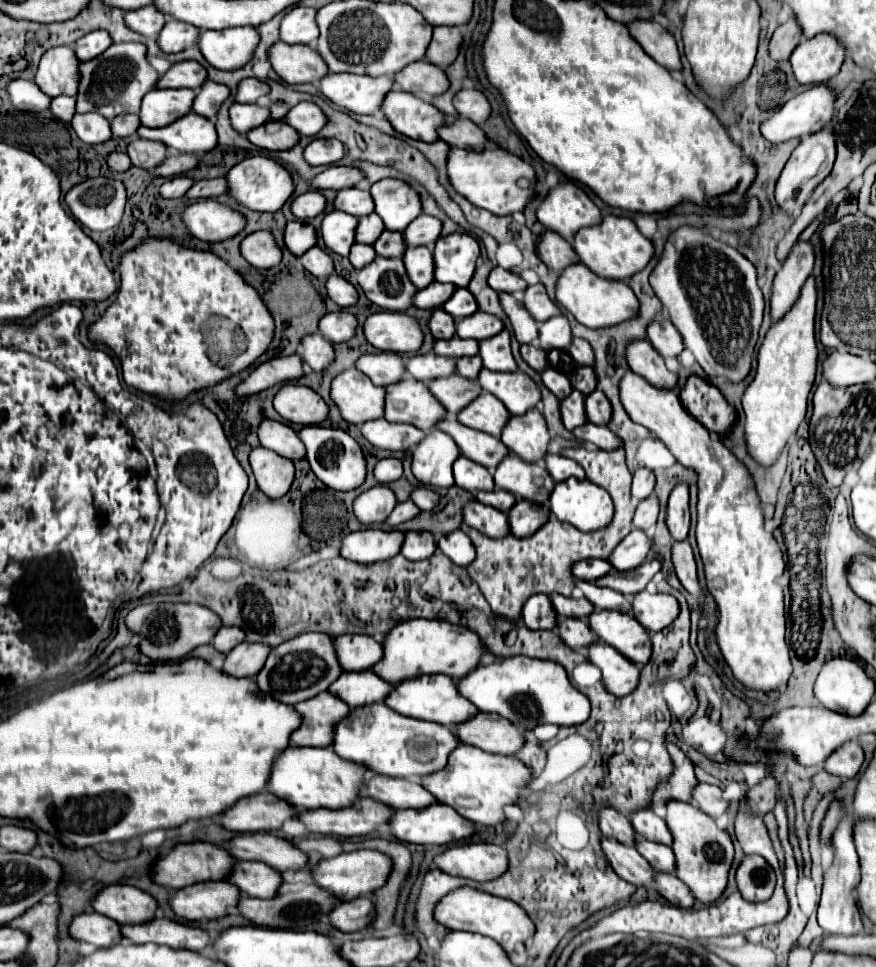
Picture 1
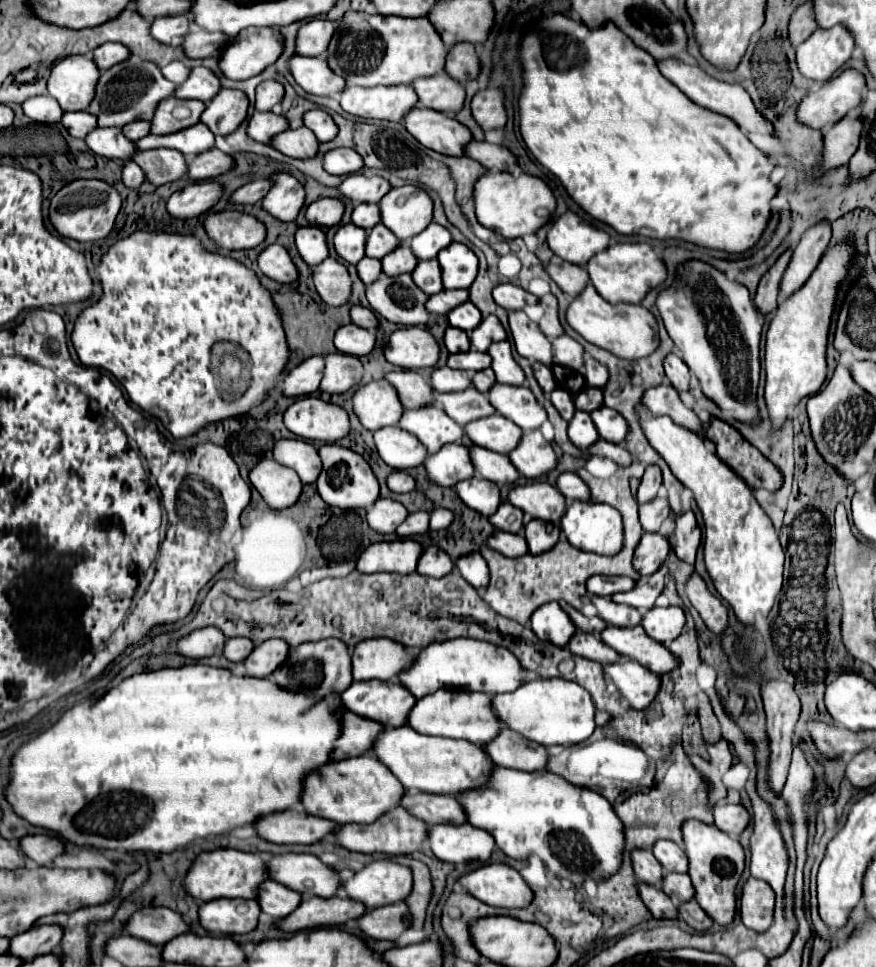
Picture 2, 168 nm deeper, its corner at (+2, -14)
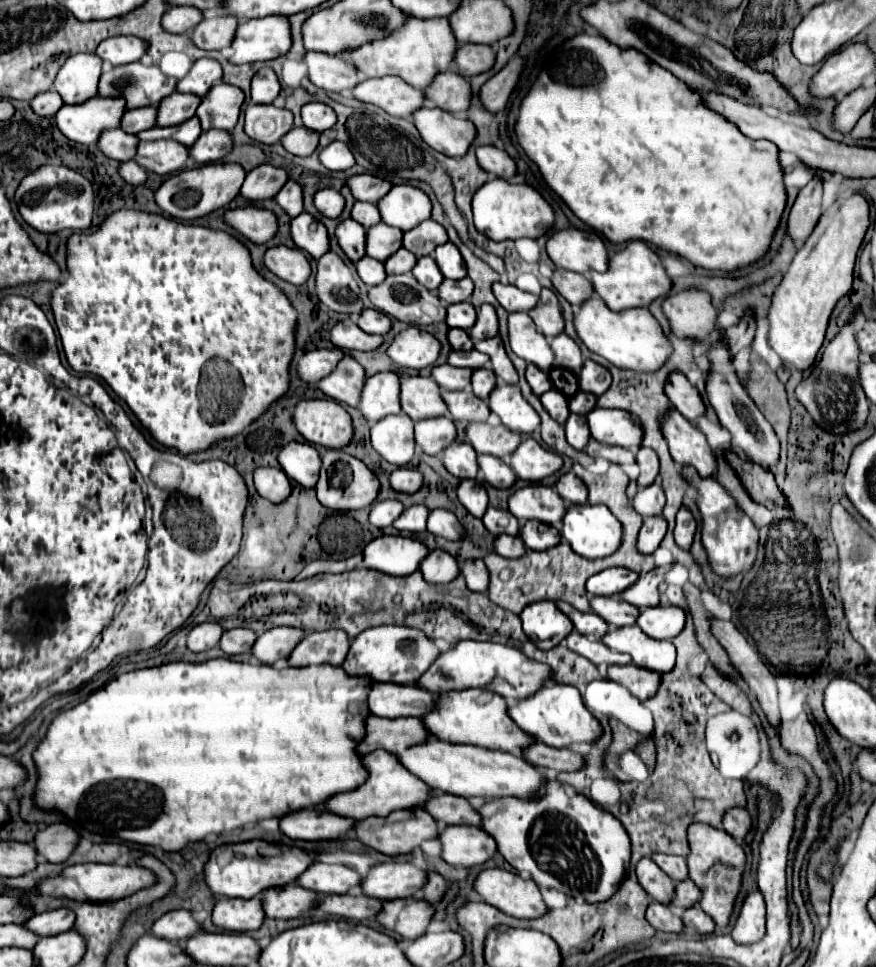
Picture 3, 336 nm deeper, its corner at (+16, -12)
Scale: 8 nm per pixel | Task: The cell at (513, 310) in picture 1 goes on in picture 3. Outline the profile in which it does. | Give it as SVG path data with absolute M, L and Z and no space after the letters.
M510 313L508 331L510 331L512 351L520 359L534 363L544 373L548 373L554 363L554 353L548 345L548 339L540 331L536 331L536 325L530 319L530 315L528 313Z

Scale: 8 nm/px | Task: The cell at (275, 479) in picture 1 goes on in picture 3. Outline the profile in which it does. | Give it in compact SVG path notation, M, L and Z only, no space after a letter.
M260 467L254 471L254 485L256 491L272 501L272 503L282 503L290 495L290 481L282 469L276 467Z

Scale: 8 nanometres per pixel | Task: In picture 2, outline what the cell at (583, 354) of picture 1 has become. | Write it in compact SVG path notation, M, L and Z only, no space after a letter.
M584 355L584 379L586 379L586 385L602 389L606 385L608 371L596 359L590 359L590 355Z

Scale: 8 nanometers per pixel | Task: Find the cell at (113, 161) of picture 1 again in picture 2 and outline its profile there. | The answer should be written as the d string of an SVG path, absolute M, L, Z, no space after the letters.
M128 161L128 163L124 165L124 169L122 169L122 183L124 183L126 187L130 187L130 189L136 189L136 187L140 187L142 181L144 181L142 169L140 169L136 163Z

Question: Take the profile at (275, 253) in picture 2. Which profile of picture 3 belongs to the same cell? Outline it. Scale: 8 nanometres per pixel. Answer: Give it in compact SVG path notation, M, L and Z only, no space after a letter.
M286 245L268 249L264 255L264 265L274 275L278 275L280 279L284 279L292 285L304 285L312 273L304 251L290 249Z

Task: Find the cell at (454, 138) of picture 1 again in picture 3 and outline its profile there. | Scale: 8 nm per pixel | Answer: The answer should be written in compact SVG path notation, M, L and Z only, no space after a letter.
M488 145L488 147L478 147L476 153L480 167L484 167L484 171L488 171L490 175L502 179L512 179L516 175L516 163L506 151Z

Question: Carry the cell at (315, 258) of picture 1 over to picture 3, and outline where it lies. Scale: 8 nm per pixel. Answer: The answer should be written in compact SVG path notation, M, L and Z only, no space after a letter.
M332 251L326 253L326 257L318 259L316 295L326 307L336 313L358 317L364 311L364 301L360 299L360 289L354 281L352 271Z

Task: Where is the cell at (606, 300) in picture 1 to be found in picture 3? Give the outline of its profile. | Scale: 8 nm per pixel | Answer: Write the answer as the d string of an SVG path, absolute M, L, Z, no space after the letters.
M594 295L588 299L574 319L576 331L582 343L596 355L604 357L612 365L620 369L632 369L640 373L654 373L658 371L668 357L672 355L672 343L662 331L660 323L652 317L648 309L626 309L626 311L610 311L608 305Z

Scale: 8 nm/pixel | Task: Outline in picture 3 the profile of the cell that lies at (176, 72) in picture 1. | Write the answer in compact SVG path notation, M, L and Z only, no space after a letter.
M202 57L194 63L190 73L178 81L176 89L180 93L194 93L198 97L204 97L218 81L222 81L222 65L216 59Z

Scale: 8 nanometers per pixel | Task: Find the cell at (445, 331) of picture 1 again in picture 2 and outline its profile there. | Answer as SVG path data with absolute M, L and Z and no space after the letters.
M448 327L444 331L444 345L446 345L448 353L460 353L460 351L470 349L470 341L468 341L466 331L458 331L454 327Z

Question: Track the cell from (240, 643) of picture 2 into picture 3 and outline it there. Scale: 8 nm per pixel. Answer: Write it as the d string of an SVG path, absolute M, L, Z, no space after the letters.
M238 627L238 629L230 629L222 635L220 639L220 649L228 655L240 655L240 653L248 653L254 643L256 643L258 635L252 631L252 629L244 629L244 627Z

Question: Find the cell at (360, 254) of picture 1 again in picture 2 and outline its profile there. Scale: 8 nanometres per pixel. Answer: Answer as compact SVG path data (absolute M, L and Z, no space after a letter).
M364 257L358 261L356 265L358 269L358 277L364 281L364 285L370 285L374 283L374 279L382 273L382 265L378 259L370 259L370 257Z

